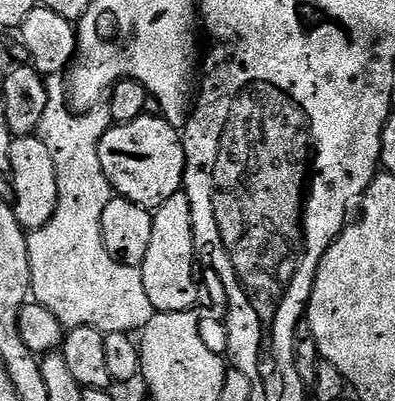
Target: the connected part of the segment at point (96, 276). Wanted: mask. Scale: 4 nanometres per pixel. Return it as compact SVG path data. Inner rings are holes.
M61 76L48 77L45 89L47 110L43 110L36 135L40 136L43 146L51 150L51 162L55 162L55 178L59 182L59 202L51 222L28 233L32 299L47 306L47 310L51 310L51 314L55 314L55 318L59 318L66 329L91 326L103 333L140 333L155 314L151 298L147 298L147 290L143 290L141 273L131 266L115 262L115 258L107 254L107 246L103 246L103 210L107 210L107 202L115 199L115 193L107 174L103 174L103 162L99 162L99 142L114 123L113 115L105 106L77 115L69 107L66 81Z

